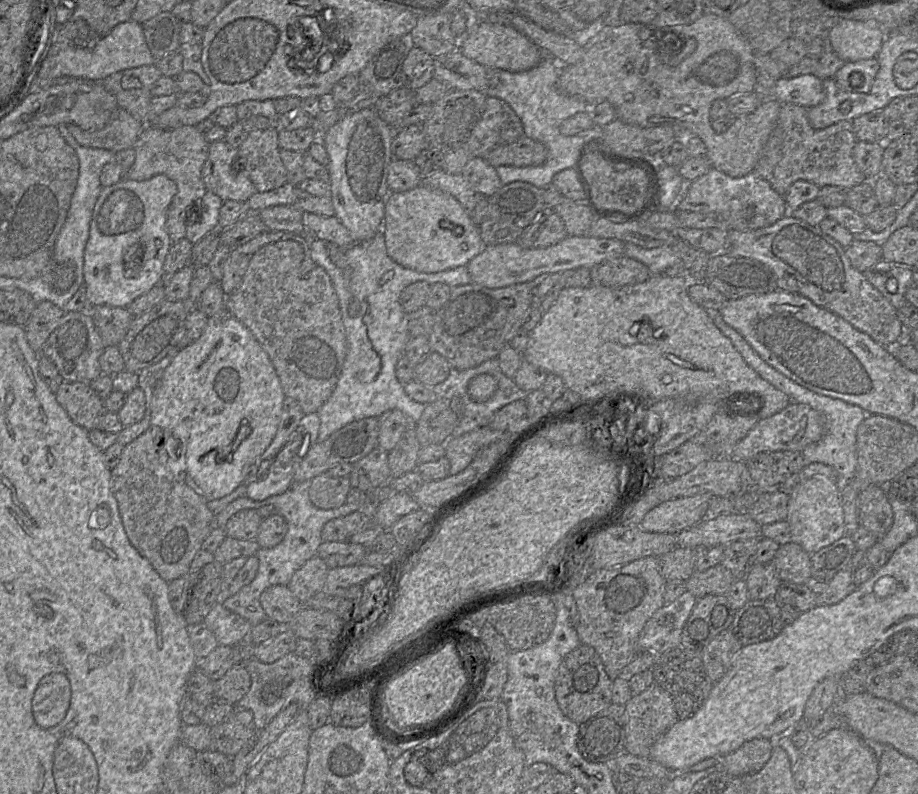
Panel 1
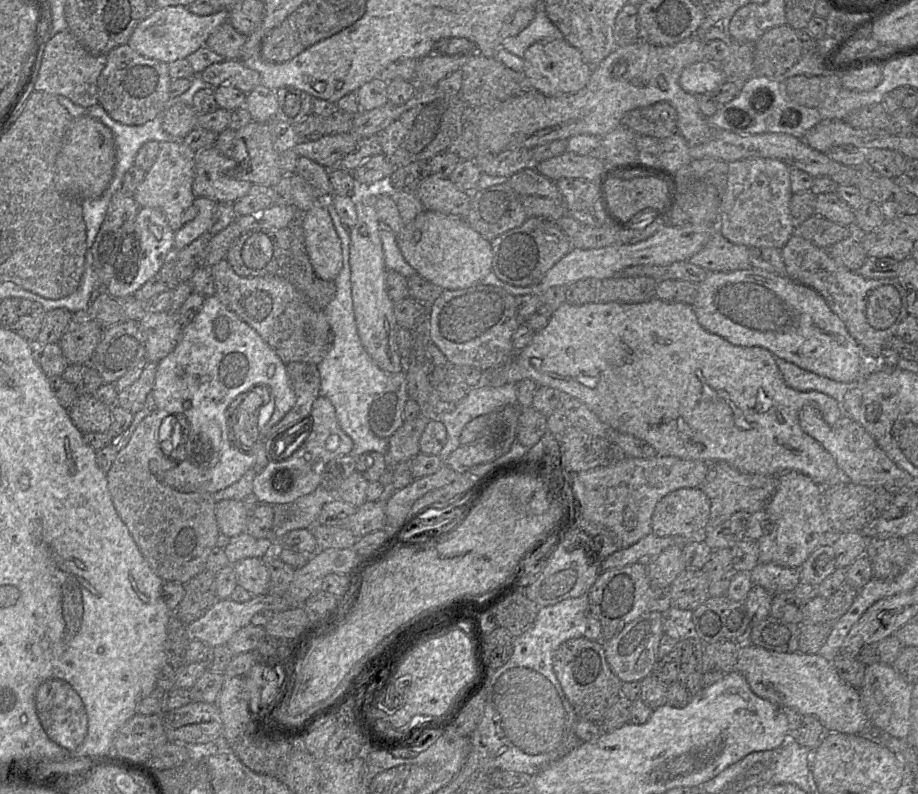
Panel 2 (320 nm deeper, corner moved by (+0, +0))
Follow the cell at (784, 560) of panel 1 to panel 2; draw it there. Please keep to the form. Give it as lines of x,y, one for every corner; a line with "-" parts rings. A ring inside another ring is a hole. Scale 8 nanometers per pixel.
758,563
750,576
753,585
761,586
773,595
793,592
800,582
799,568
774,563

